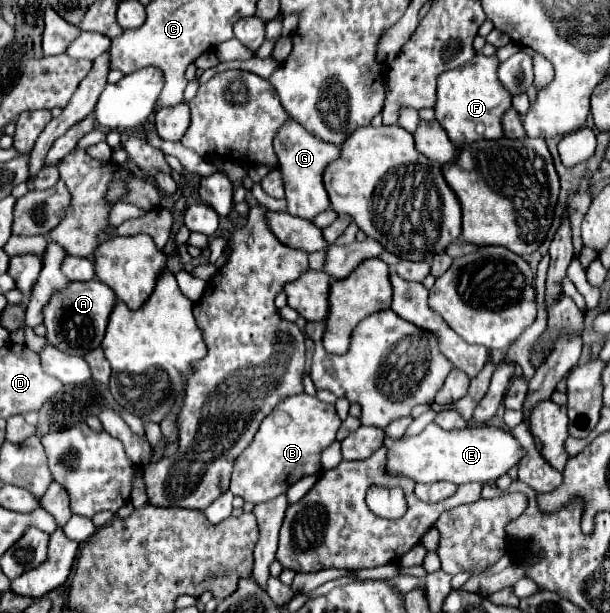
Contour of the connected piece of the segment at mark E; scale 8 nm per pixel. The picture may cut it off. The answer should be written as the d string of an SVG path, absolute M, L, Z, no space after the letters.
M437 423L425 427L421 435L415 437L399 437L385 439L387 447L387 475L405 475L415 483L435 483L435 481L451 481L455 485L479 481L493 483L501 475L509 473L519 465L525 455L523 447L517 439L499 427L467 427L461 431L441 429Z

